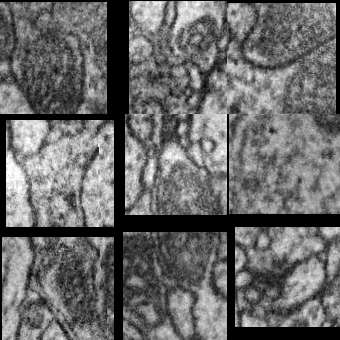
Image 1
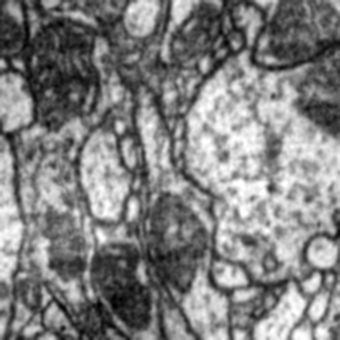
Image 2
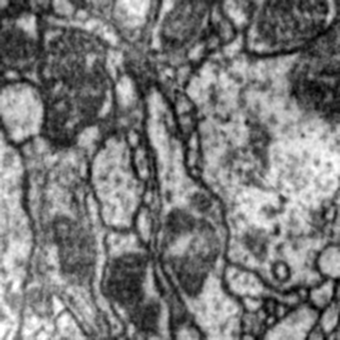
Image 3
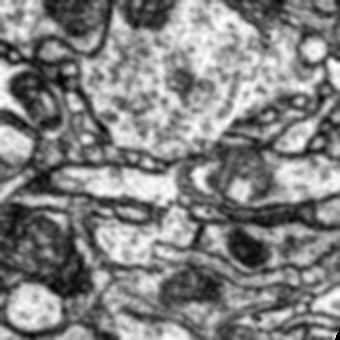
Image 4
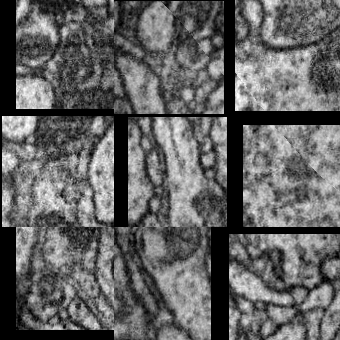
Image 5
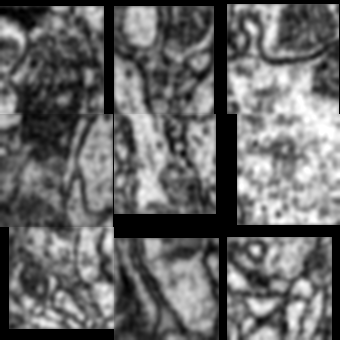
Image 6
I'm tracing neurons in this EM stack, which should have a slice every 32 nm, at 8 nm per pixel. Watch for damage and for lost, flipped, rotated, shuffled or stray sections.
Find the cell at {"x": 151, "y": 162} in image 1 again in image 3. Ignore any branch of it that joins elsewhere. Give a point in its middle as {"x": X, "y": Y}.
{"x": 143, "y": 222}

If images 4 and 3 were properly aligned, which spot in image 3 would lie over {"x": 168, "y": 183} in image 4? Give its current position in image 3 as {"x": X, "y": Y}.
{"x": 184, "y": 186}

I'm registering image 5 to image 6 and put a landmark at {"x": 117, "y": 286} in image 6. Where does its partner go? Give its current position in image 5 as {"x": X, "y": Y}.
{"x": 117, "y": 284}

